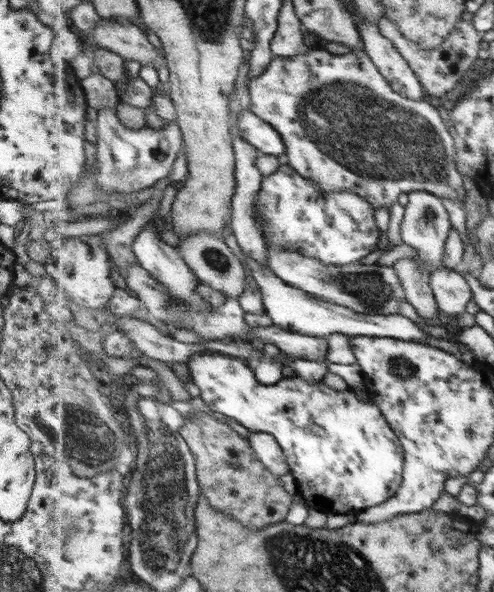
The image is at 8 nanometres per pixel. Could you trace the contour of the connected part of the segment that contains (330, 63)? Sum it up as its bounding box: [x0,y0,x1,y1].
[248,45,467,213]

